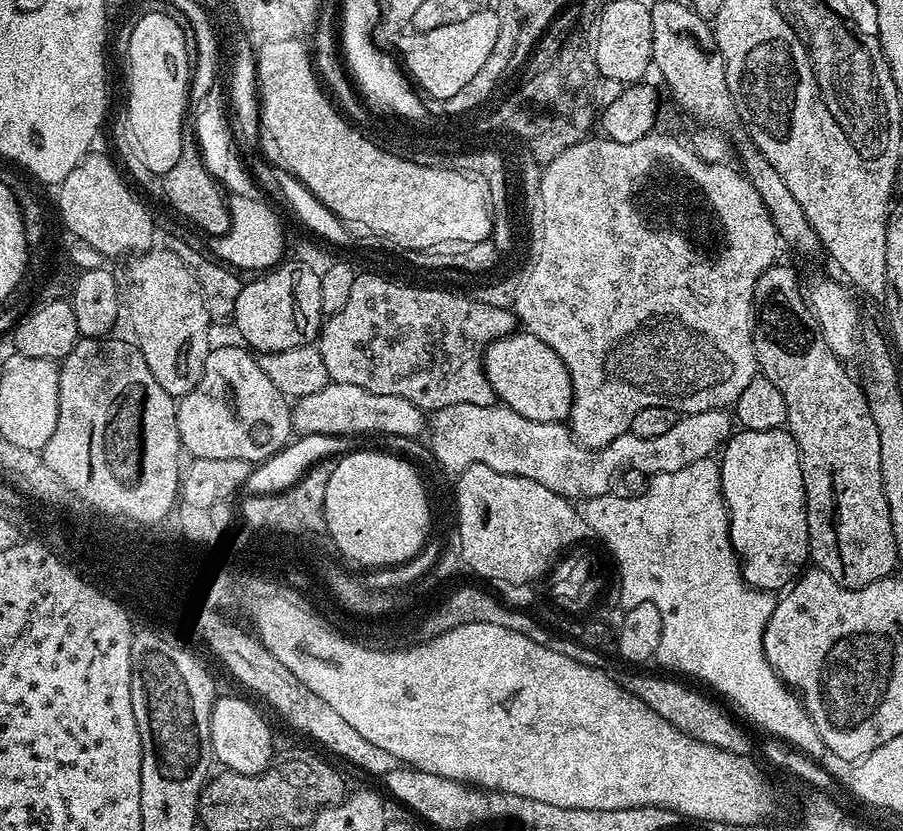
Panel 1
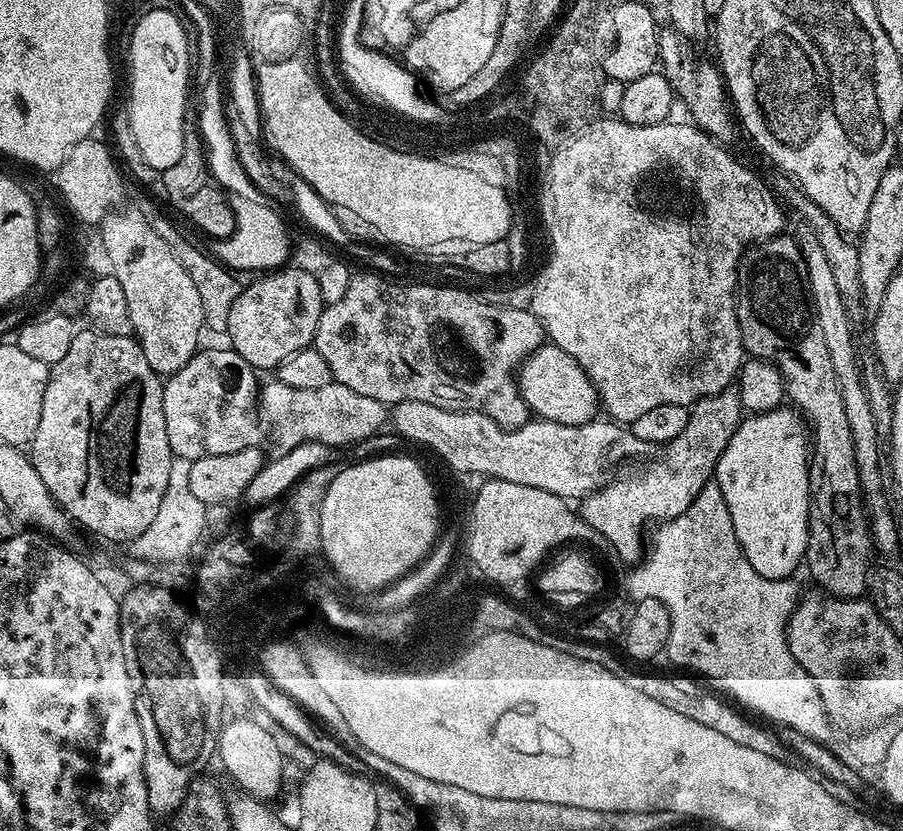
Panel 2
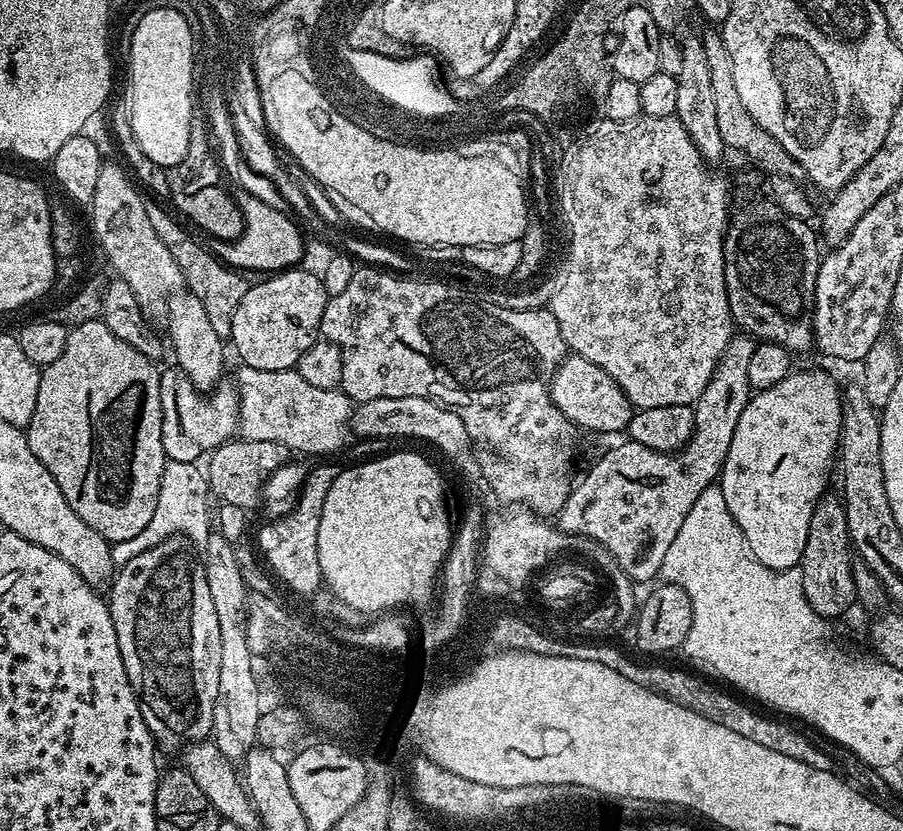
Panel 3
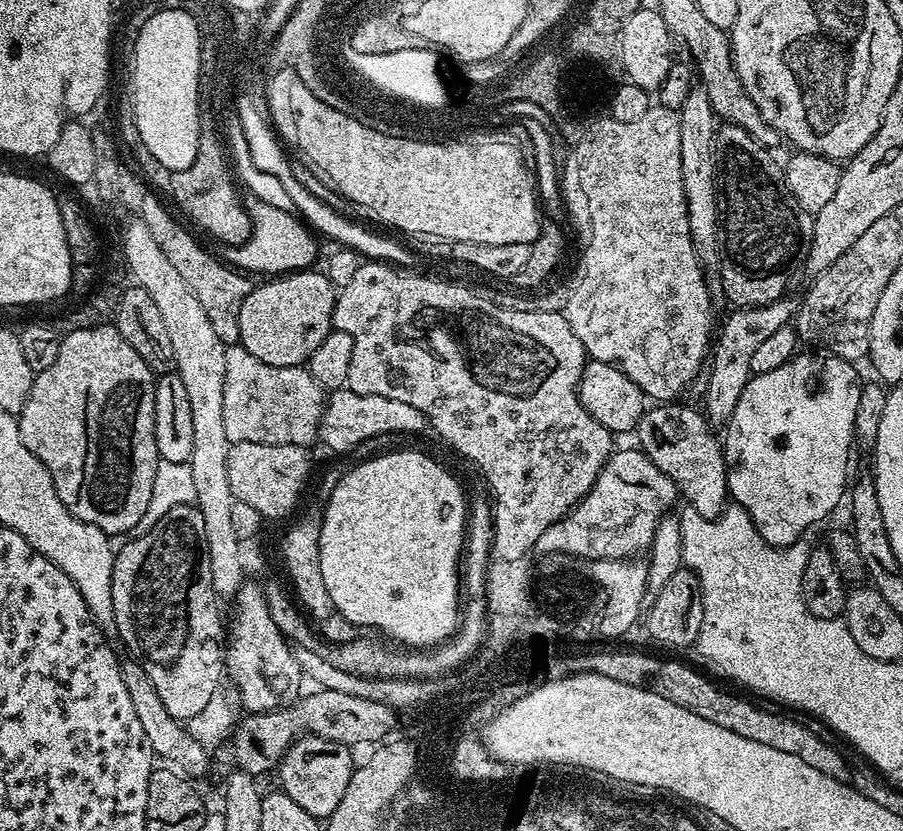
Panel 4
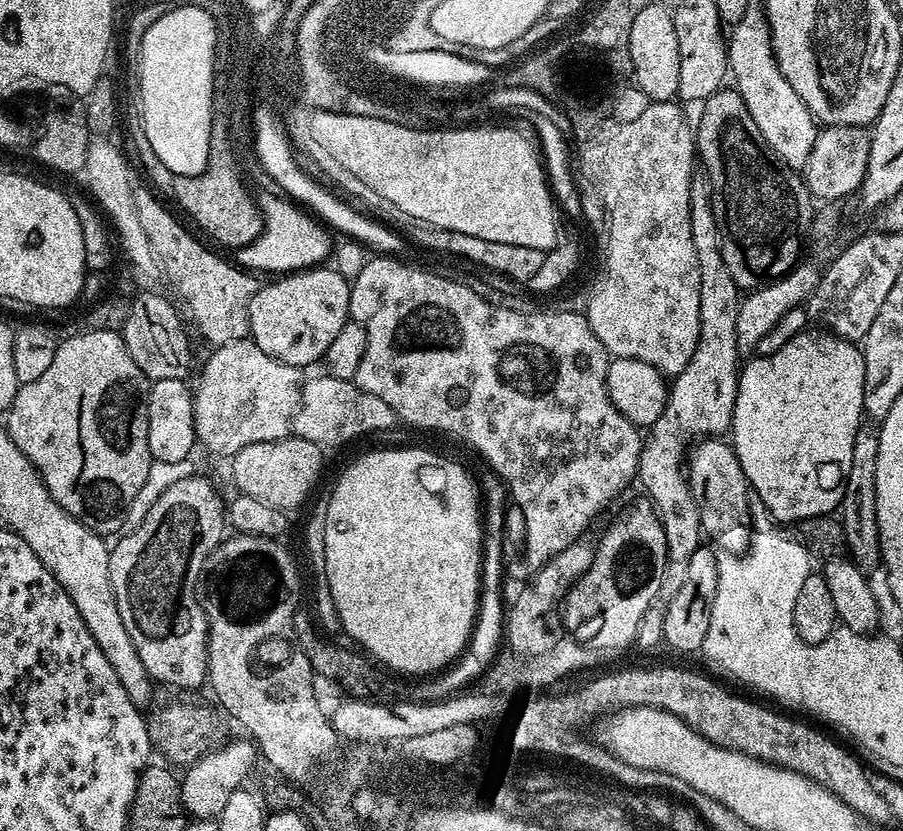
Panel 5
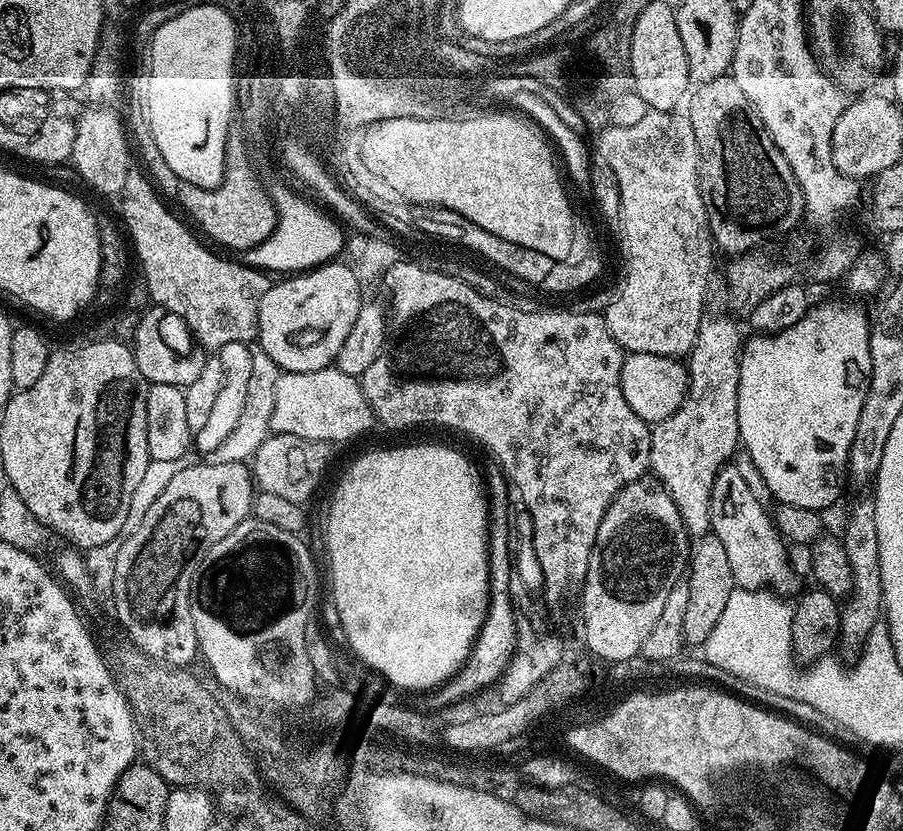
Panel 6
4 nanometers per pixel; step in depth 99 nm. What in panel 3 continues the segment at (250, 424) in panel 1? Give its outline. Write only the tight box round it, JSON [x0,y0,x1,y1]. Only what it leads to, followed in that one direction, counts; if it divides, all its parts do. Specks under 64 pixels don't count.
[160,366,240,464]

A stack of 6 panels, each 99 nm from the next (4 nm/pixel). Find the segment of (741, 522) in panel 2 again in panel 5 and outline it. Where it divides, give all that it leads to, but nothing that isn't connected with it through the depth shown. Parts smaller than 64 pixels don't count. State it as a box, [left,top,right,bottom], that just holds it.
[730,330,864,526]

